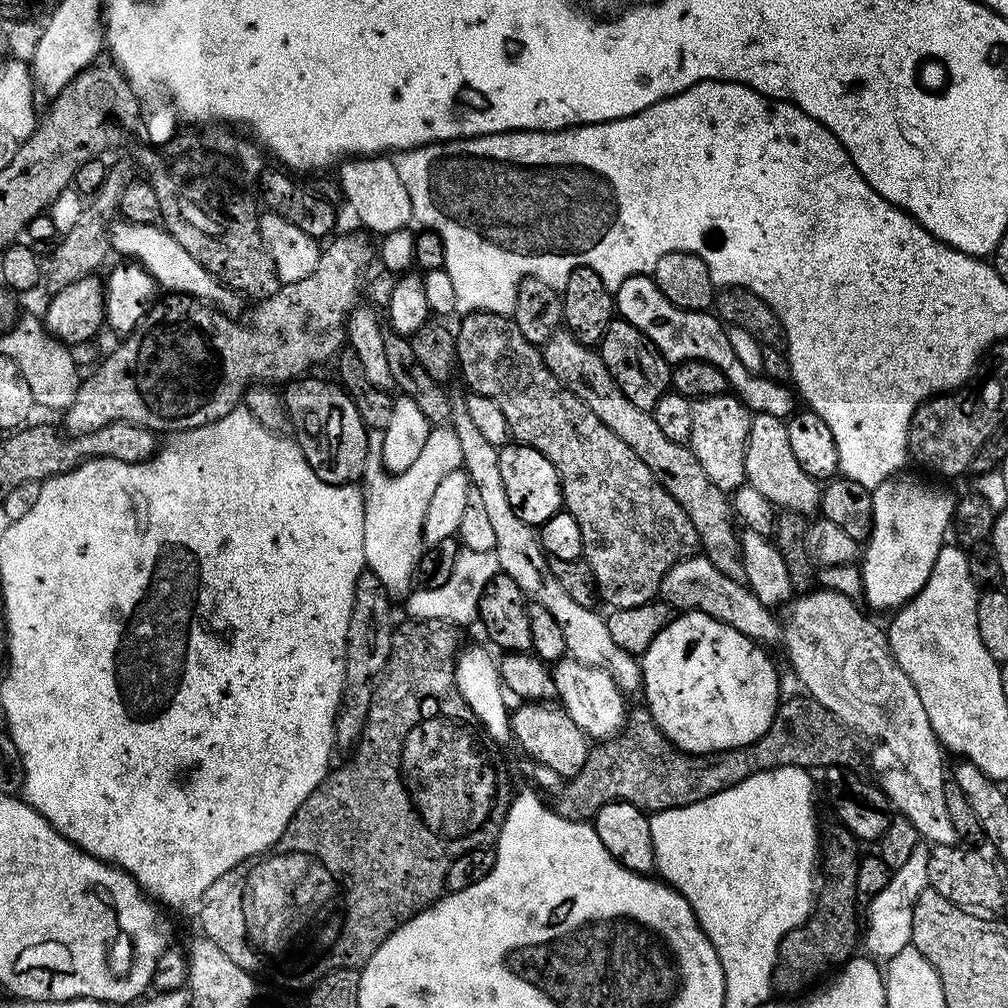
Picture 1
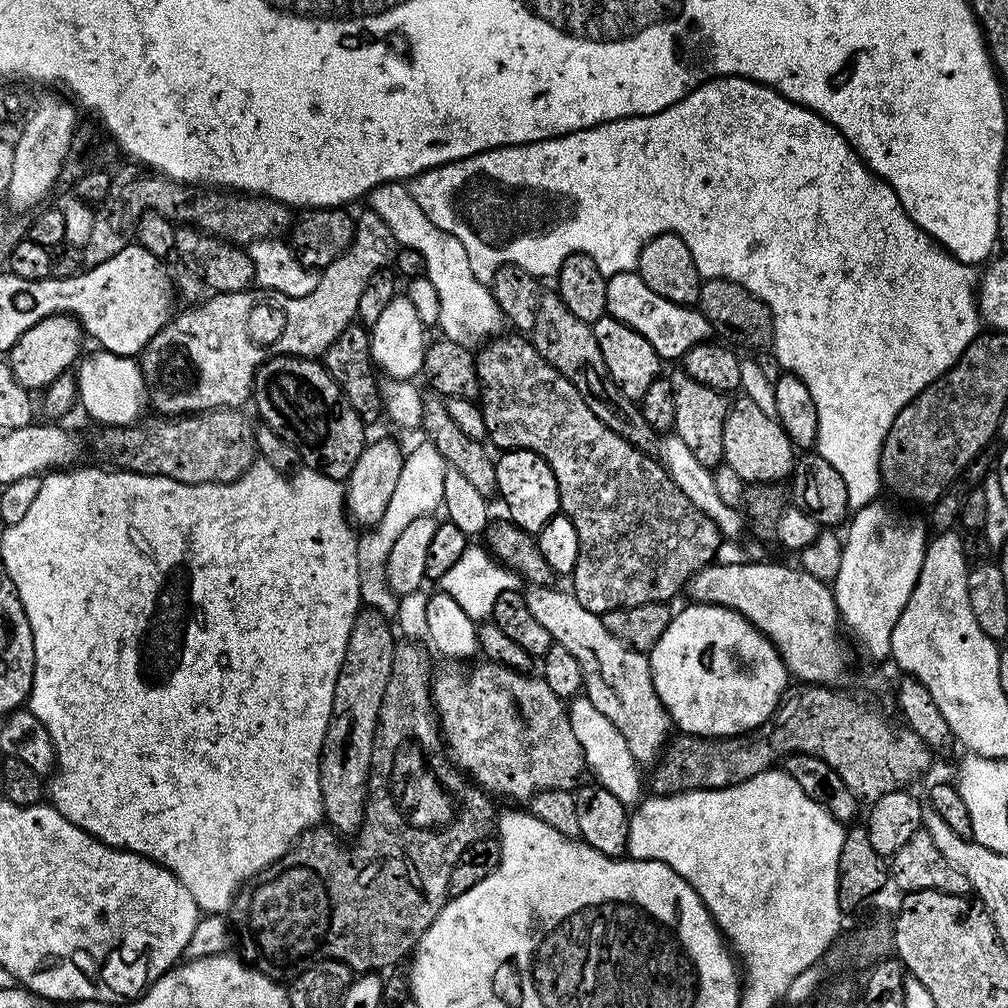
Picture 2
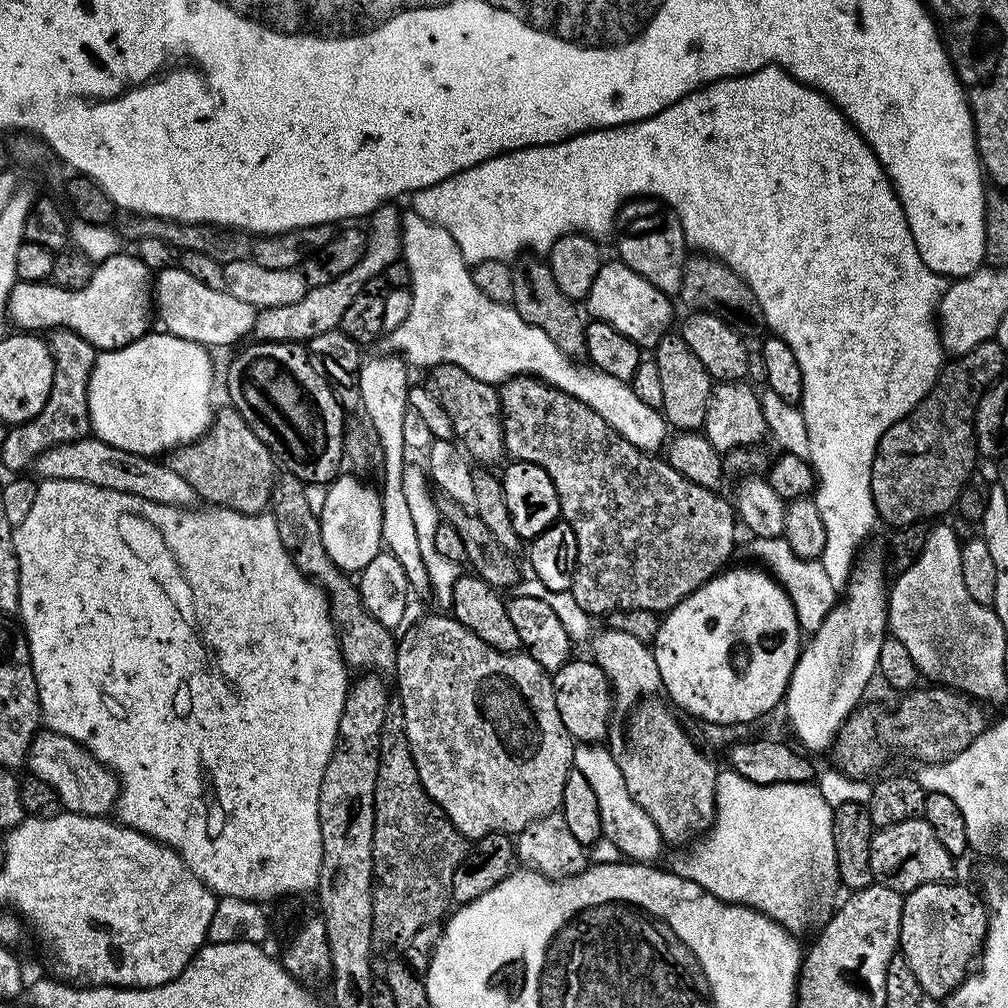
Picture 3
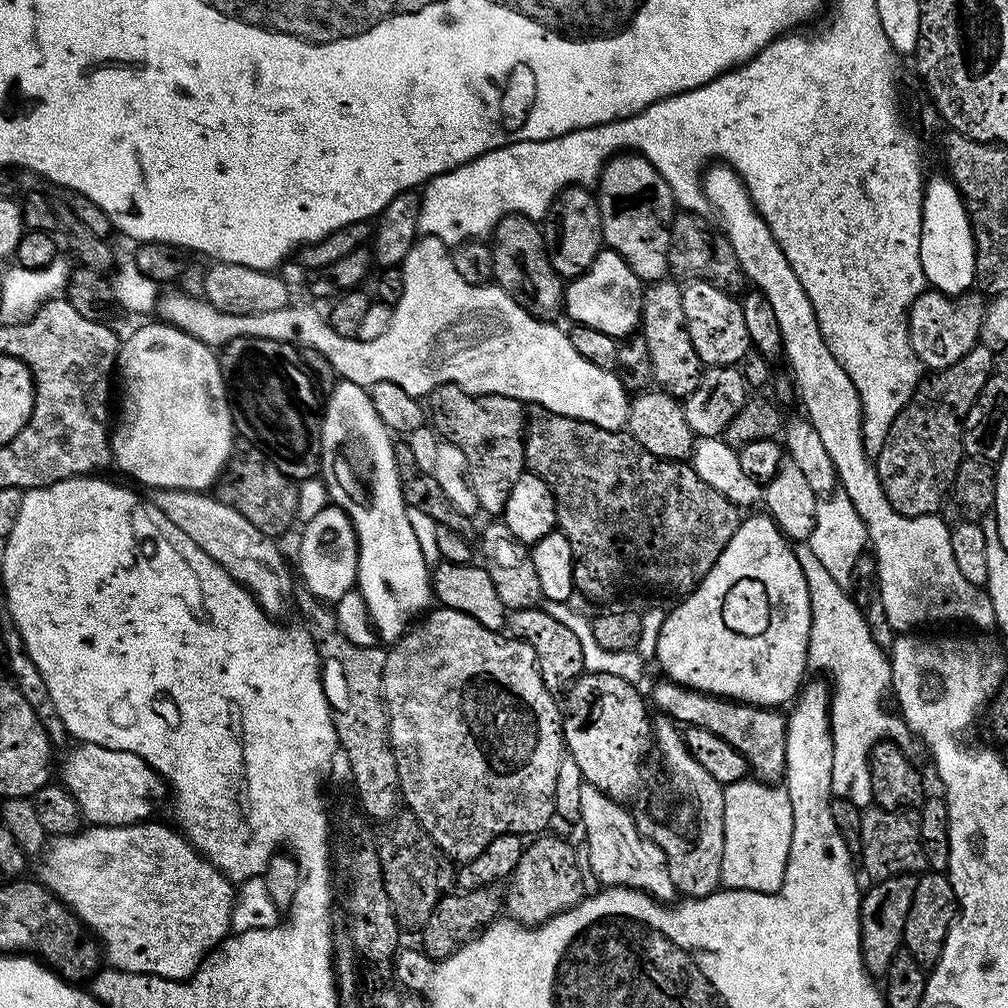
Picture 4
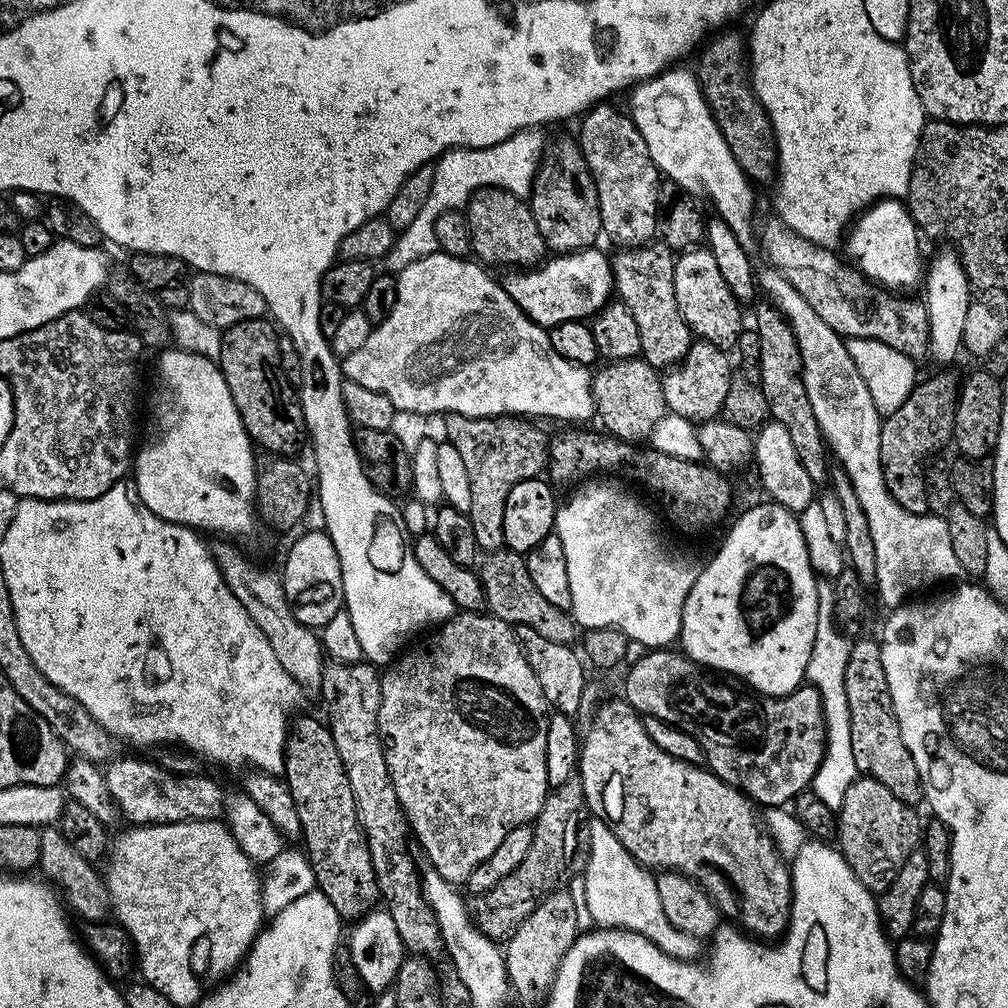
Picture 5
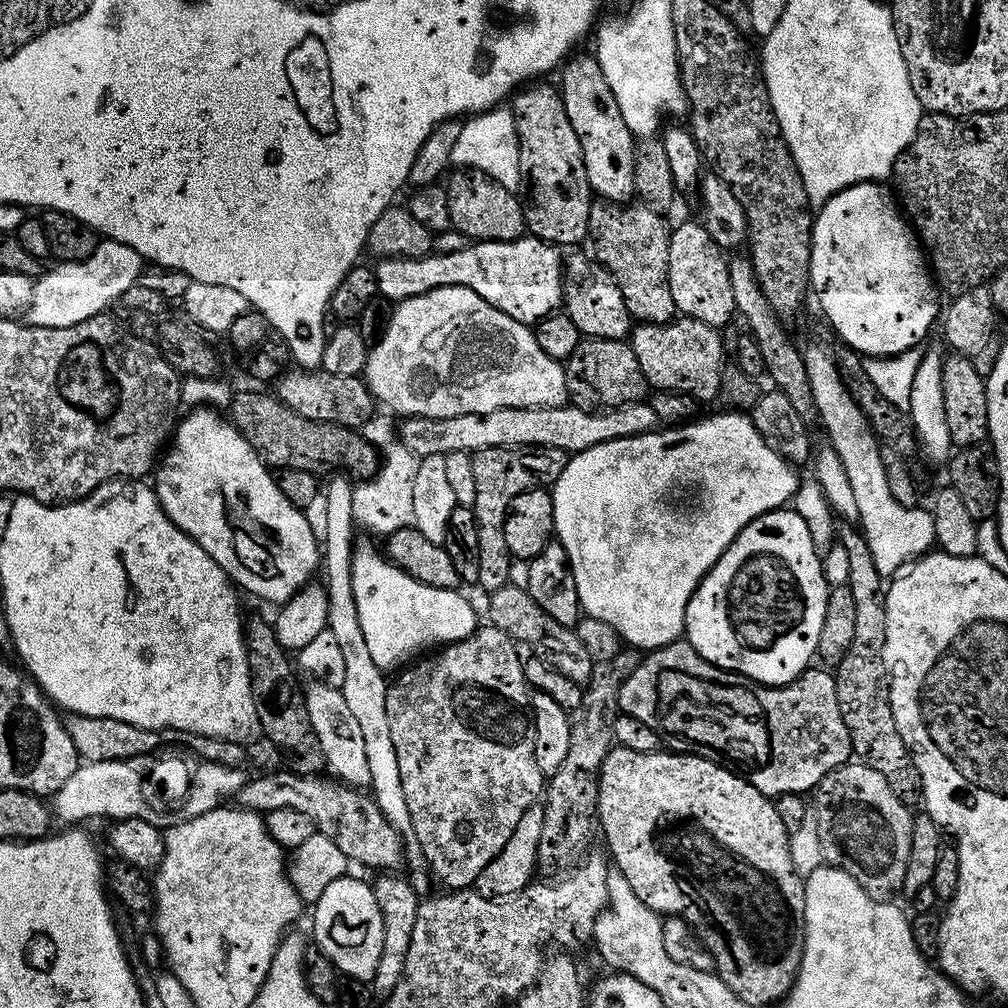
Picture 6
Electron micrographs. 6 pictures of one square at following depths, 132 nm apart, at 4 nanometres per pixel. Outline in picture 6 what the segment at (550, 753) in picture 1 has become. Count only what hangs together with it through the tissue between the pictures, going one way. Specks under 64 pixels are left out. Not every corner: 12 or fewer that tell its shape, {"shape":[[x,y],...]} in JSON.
{"shape":[[516,644],[407,665],[386,715],[414,837],[471,889],[546,783]]}

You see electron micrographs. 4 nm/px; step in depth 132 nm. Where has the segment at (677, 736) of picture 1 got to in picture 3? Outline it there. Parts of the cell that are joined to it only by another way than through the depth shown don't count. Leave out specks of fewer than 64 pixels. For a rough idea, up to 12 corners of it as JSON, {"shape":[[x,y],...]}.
{"shape":[[713,576],[651,645],[667,699],[717,726],[784,699],[802,651],[787,590]]}

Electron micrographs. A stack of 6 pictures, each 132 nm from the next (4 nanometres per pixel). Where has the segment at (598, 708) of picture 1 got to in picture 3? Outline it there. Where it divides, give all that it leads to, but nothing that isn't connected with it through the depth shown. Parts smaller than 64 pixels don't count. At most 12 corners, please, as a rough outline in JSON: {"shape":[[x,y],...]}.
{"shape":[[603,743],[574,747],[573,769],[598,798],[603,839],[652,862],[658,826],[630,798]]}

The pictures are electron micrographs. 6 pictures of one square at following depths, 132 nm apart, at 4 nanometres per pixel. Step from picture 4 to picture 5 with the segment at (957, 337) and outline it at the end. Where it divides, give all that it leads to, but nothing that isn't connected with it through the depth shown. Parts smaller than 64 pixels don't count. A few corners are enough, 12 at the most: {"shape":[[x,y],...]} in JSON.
{"shape":[[778,218],[765,261],[845,338],[929,355],[923,302],[869,280]]}

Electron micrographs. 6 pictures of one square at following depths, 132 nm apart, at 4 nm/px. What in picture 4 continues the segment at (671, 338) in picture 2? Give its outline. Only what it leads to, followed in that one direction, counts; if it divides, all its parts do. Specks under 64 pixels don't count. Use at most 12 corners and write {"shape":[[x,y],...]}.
{"shape":[[602,250],[567,281],[572,324],[617,338],[640,328],[645,285]]}

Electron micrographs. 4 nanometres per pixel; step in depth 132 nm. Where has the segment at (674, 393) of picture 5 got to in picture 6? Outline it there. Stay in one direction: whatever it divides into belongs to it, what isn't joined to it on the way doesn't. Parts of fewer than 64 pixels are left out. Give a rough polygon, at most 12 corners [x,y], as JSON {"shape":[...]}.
{"shape":[[680,316],[637,323],[630,343],[653,389],[715,401],[720,335]]}

